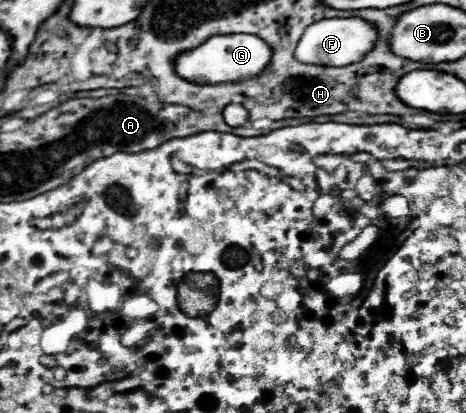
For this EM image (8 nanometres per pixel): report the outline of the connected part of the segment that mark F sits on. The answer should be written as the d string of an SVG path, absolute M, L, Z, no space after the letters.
M360 17L322 19L318 23L312 23L304 31L296 47L296 59L302 63L314 63L324 67L346 67L362 61L376 47L376 41L378 41L378 29Z

